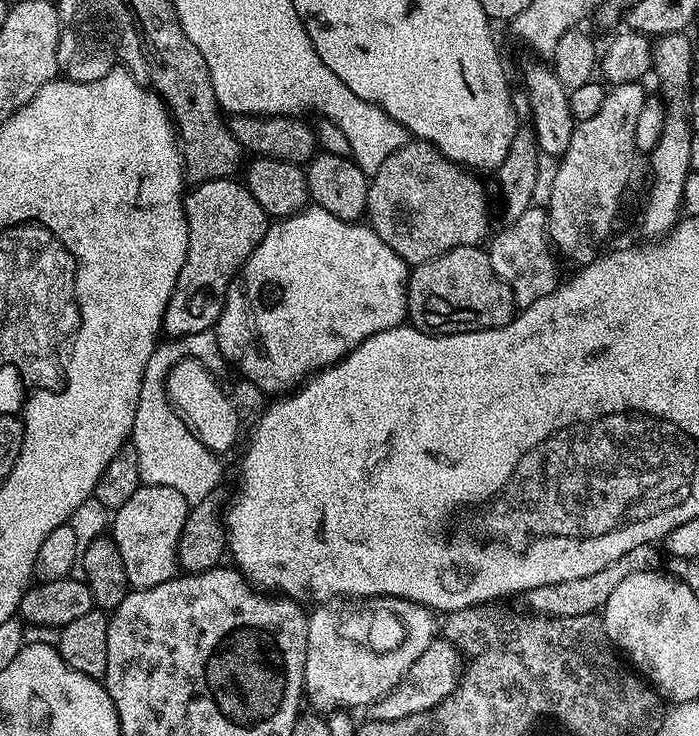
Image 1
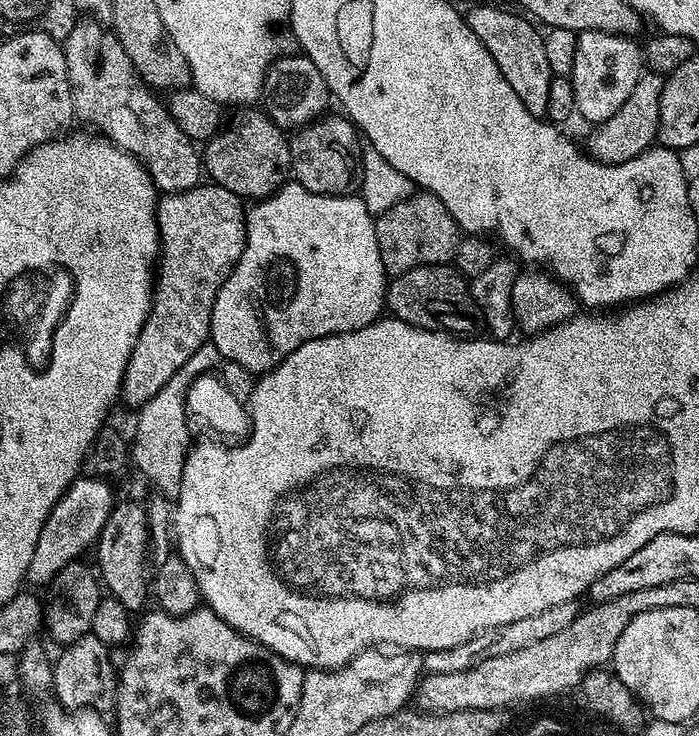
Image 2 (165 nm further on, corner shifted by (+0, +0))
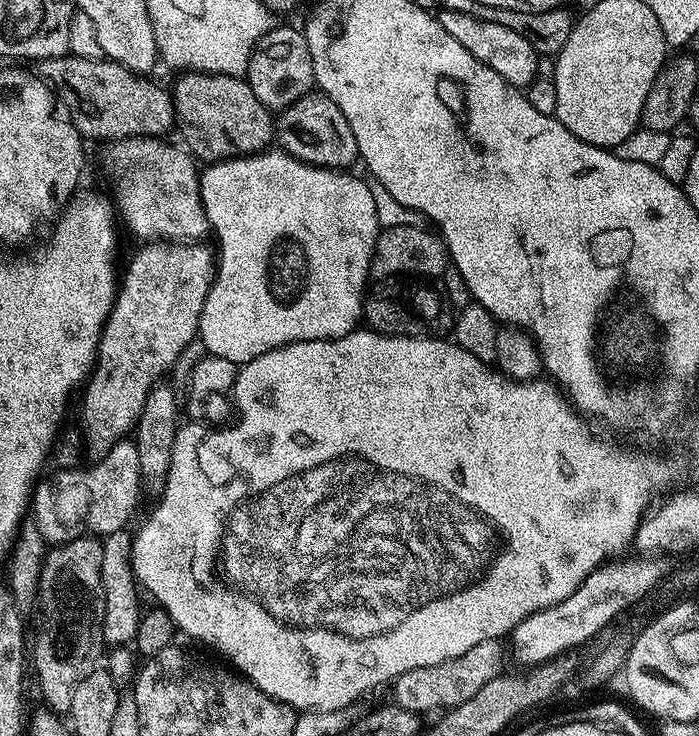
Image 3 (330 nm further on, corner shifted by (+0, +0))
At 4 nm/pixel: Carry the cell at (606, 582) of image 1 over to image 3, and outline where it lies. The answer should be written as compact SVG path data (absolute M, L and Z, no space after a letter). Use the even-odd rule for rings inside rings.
M500 640L478 642L478 646L470 646L470 650L466 650L466 654L458 654L458 658L443 660L434 666L418 666L414 670L406 670L406 674L397 676L391 685L391 699L402 710L417 714L432 712L435 708L449 710L458 707L460 703L474 698L474 694L477 694L486 682L501 675L504 656L506 660L506 648L502 645Z

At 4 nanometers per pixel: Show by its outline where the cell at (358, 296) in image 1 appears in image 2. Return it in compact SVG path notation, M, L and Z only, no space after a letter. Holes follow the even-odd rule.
M285 182L274 195L253 203L246 212L248 233L242 250L242 258L238 258L230 278L226 278L222 290L218 290L212 311L210 343L220 351L221 357L229 364L246 366L246 370L250 370L254 374L263 374L271 372L290 353L298 350L298 346L302 346L306 342L327 336L337 336L339 332L356 332L359 328L364 328L381 319L386 308L386 273L378 250L376 228L368 228L368 223L373 219L373 216L364 209L364 202L359 195L323 196L322 194L314 194L295 182ZM332 244L336 244L336 260L332 260ZM352 268L356 268L356 280L352 280L352 284L348 284L348 276L352 276Z

